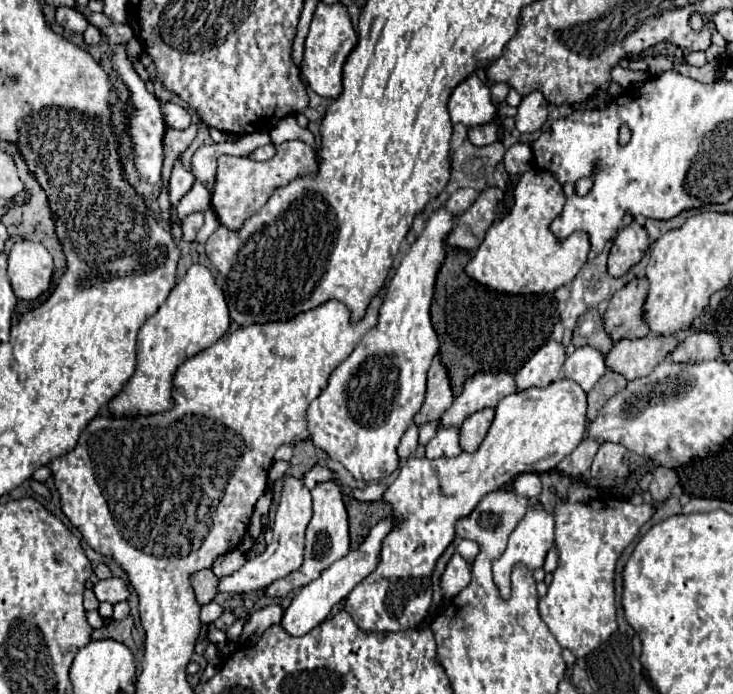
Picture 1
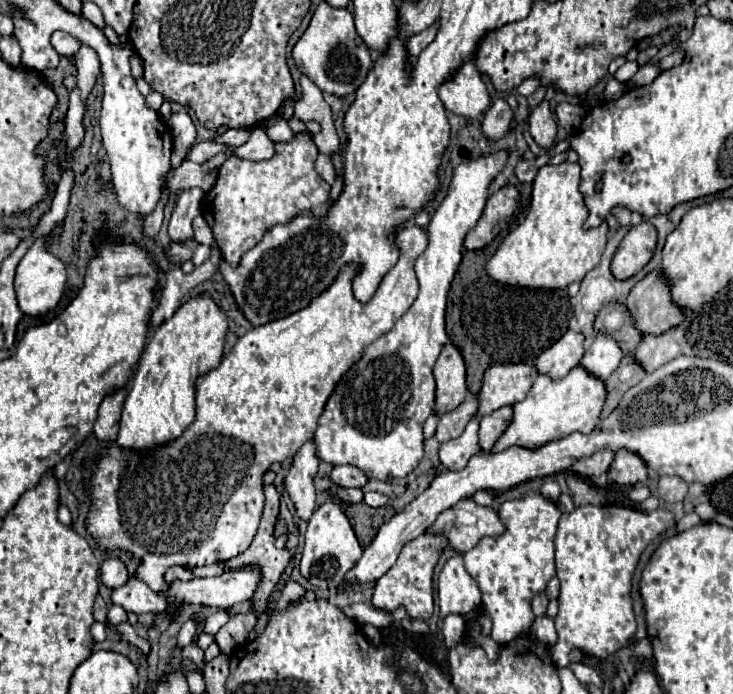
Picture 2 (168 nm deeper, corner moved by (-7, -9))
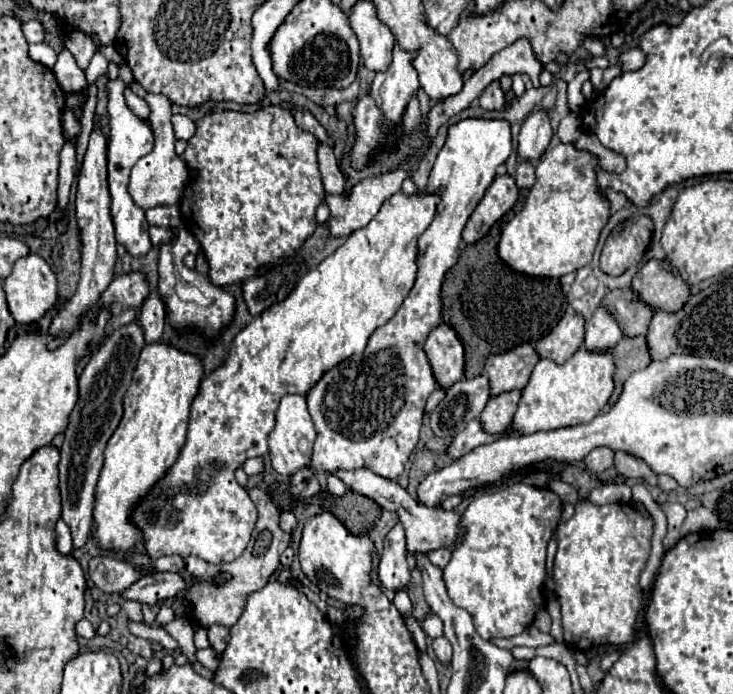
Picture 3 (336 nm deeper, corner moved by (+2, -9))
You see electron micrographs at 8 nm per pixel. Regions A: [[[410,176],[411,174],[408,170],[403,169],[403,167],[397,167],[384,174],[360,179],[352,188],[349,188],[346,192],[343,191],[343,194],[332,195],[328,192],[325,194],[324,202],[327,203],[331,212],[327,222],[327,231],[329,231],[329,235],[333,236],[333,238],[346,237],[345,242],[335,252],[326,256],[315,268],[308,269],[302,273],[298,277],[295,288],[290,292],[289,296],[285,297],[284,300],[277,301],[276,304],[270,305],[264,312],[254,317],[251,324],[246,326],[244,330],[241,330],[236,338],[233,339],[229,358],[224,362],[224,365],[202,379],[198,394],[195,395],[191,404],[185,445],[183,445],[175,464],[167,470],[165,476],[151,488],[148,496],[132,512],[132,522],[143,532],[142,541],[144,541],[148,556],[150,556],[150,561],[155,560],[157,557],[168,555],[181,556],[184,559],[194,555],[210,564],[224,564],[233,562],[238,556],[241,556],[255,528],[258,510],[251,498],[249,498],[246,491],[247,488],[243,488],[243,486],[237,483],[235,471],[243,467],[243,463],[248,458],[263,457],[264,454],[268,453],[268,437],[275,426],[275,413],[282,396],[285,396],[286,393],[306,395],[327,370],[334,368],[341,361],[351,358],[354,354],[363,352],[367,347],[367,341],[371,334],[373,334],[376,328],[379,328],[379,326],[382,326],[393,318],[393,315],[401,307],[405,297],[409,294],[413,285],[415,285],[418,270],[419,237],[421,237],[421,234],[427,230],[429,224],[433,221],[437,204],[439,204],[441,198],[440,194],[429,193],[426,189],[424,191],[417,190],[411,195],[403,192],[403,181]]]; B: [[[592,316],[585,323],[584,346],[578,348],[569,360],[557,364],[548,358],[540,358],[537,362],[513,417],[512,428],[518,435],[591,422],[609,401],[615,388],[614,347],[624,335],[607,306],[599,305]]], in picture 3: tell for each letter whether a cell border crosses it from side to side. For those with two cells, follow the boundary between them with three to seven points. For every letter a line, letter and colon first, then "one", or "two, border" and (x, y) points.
A: two, border (402, 189), (395, 191), (365, 225), (358, 227), (346, 237)
B: two, border (584, 344), (593, 350), (613, 349)

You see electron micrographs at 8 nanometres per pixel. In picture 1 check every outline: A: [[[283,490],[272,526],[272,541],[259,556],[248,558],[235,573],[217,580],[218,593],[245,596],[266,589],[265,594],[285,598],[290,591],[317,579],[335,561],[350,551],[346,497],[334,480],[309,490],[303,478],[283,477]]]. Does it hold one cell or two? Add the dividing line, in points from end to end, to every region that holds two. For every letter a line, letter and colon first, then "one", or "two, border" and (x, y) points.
A: two, border (310, 490), (311, 515), (304, 531), (302, 562), (297, 569), (273, 581), (265, 588)

